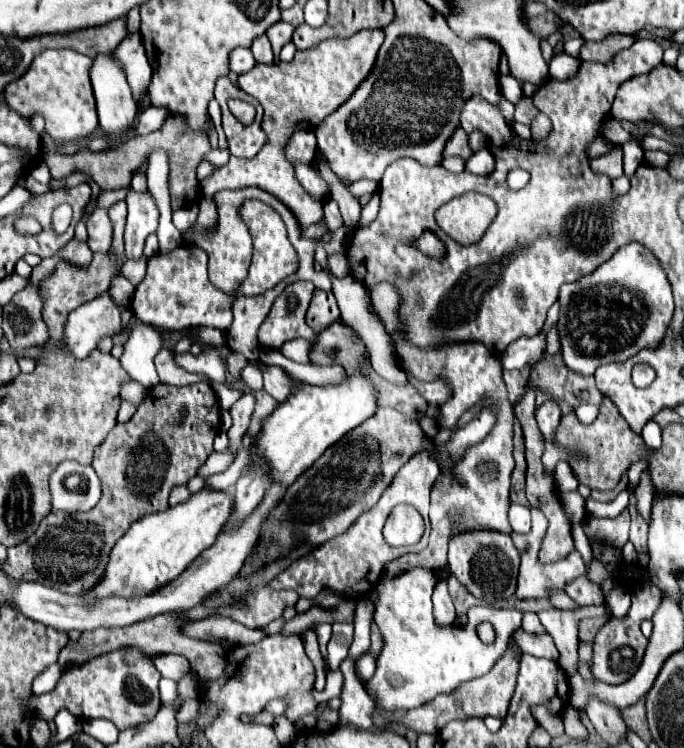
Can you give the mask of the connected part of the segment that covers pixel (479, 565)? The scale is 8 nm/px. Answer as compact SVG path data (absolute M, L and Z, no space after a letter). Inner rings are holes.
M489 530L457 534L449 544L449 572L461 582L461 586L483 602L505 600L511 598L517 588L519 552L509 534Z

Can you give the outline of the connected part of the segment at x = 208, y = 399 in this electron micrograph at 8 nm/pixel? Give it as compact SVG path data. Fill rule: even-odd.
M201 382L183 388L159 384L151 388L143 404L133 414L133 418L127 424L117 424L109 432L105 442L99 444L95 450L93 466L103 484L103 498L99 500L99 504L89 512L81 512L81 514L49 512L41 520L33 536L29 536L25 542L17 546L7 548L7 560L3 564L3 570L7 572L7 576L11 576L11 582L47 584L47 588L55 588L67 594L83 594L89 592L89 588L95 588L95 582L99 584L99 578L103 578L113 544L127 532L127 528L149 512L167 510L169 492L175 486L187 484L189 478L197 474L199 466L213 452L213 438L219 430L219 424L221 424L219 400L209 384Z

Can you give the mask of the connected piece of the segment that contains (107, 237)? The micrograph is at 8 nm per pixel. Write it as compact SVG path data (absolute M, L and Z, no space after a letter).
M95 208L91 218L87 220L87 246L95 252L109 252L111 250L111 240L113 240L113 228L111 220L107 216L107 208Z

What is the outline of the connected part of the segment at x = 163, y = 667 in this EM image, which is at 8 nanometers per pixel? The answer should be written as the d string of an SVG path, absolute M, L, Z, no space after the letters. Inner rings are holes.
M167 654L167 656L153 658L153 662L155 662L157 670L161 672L161 676L165 676L165 678L179 680L179 678L183 678L189 672L189 664L187 664L187 660L183 656Z

